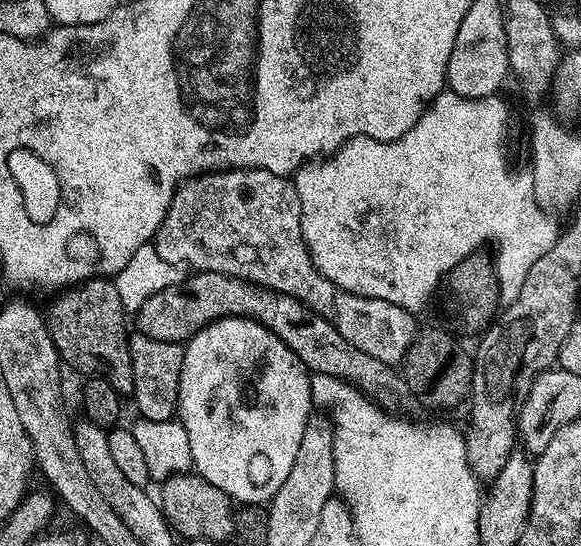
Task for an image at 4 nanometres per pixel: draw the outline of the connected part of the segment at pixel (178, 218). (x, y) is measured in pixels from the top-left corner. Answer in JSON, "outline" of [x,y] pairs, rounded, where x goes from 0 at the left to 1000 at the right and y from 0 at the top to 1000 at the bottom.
{"outline":[[[368,311],[356,319],[327,326],[322,333],[313,333],[303,342],[299,359],[293,366],[293,381],[286,388],[286,396],[269,427],[265,449],[272,469],[279,469],[279,476],[286,476],[301,487],[312,491],[332,487],[329,493],[337,498],[360,495],[361,498],[375,498],[377,502],[394,502],[399,509],[413,509],[420,516],[437,516],[444,524],[453,524],[456,531],[470,531],[480,538],[509,546],[540,571],[547,571],[547,579],[568,586],[575,593],[575,601],[582,601],[582,608],[589,608],[590,619],[602,623],[602,630],[609,630],[609,637],[616,637],[616,645],[630,645],[630,652],[644,652],[644,659],[657,659],[657,667],[664,667],[666,670],[687,672],[694,665],[699,645],[709,636],[709,626],[719,610],[719,595],[716,597],[718,577],[707,568],[695,568],[692,562],[671,557],[664,549],[623,546],[614,538],[604,538],[589,527],[582,527],[568,513],[561,513],[561,505],[554,505],[554,498],[547,498],[547,491],[530,460],[530,449],[523,445],[518,396],[520,381],[513,366],[509,335],[501,324],[473,319],[472,315],[458,315],[456,311]]]}

